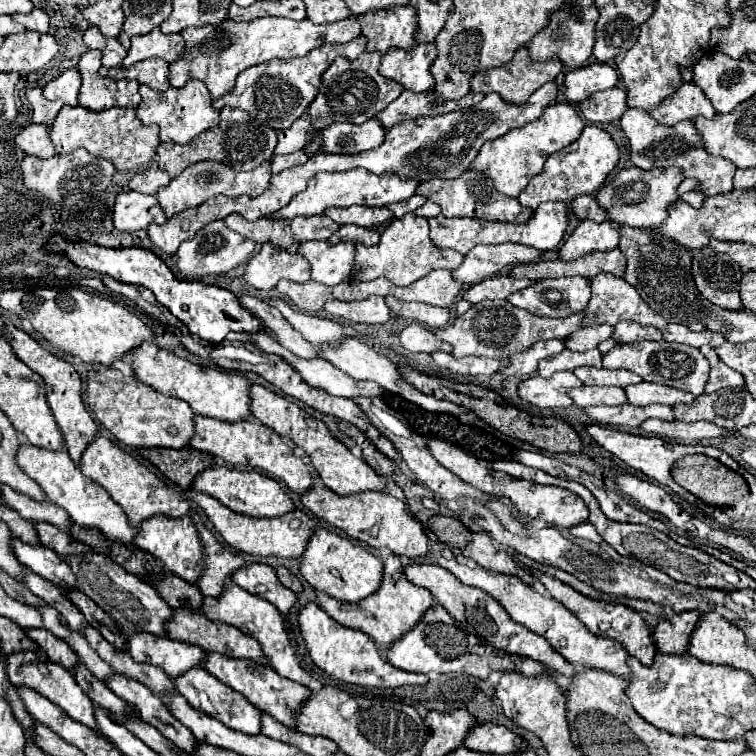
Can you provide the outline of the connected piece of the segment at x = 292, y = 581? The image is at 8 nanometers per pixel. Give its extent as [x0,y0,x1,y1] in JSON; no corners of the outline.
[277,568,303,594]

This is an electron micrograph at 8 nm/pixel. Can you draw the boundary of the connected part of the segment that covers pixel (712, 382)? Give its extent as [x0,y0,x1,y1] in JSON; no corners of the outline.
[699,346,743,392]

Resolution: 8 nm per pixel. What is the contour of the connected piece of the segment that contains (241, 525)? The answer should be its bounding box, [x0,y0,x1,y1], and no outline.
[187,490,317,558]

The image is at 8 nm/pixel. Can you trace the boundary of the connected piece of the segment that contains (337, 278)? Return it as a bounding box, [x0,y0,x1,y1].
[299,240,355,286]

